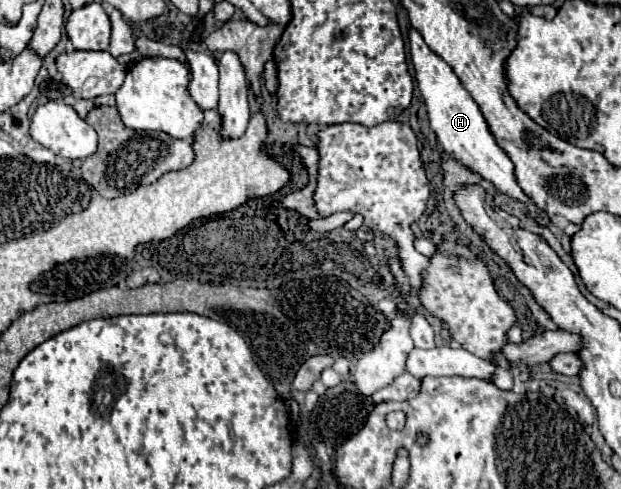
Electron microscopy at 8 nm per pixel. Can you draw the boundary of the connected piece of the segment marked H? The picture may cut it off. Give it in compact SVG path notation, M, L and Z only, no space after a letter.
M410 27L408 31L408 41L410 41L410 57L414 57L414 71L416 71L416 81L418 81L418 89L420 95L426 103L428 109L428 119L430 119L430 127L434 129L440 147L446 153L456 155L456 159L460 163L464 163L466 167L470 167L472 171L480 173L484 179L492 181L496 185L498 191L516 197L522 203L528 203L528 209L532 213L532 217L542 223L548 225L548 219L544 217L544 213L530 201L530 197L520 189L520 185L516 183L514 177L514 165L512 161L506 157L506 153L498 147L498 143L494 141L486 119L480 111L480 107L476 105L476 101L470 97L470 93L462 87L460 79L456 77L456 73L452 71L452 67L438 57L422 39L422 35Z

